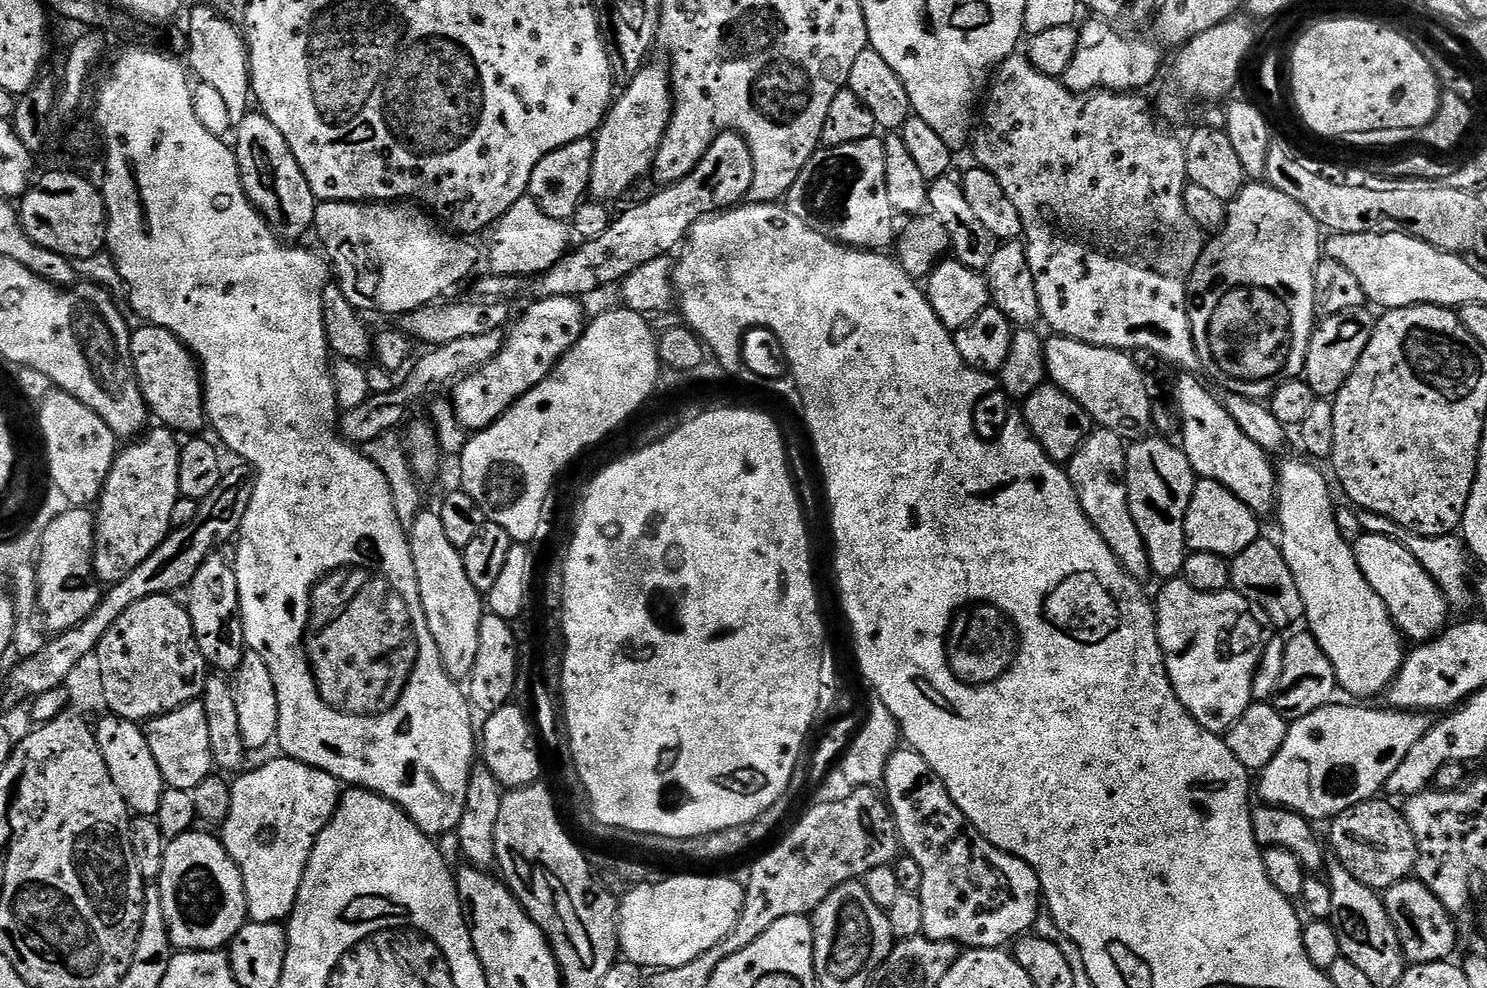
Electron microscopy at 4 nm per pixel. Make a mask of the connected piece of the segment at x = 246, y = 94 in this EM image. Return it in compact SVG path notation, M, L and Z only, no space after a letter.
M211 5L198 6L190 14L188 32L186 31L187 54L186 62L191 73L199 81L218 90L223 101L231 106L253 103L252 61L245 33Z

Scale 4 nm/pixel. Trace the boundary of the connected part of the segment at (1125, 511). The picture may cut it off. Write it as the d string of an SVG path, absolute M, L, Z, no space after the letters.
M1097 427L1082 442L1082 446L1078 446L1066 465L1066 471L1076 487L1078 502L1082 502L1086 518L1090 518L1094 530L1106 538L1106 546L1110 546L1114 558L1118 558L1120 565L1134 579L1147 581L1152 567L1146 542L1142 534L1138 534L1138 526L1134 526L1134 514L1130 514L1128 505L1128 448L1124 437L1108 428Z

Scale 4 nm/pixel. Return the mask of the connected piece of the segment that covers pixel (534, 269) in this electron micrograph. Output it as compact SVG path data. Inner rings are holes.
M525 194L501 220L497 220L491 229L492 245L488 248L488 264L498 276L518 276L529 278L548 272L552 266L563 259L570 251L568 243L574 240L569 225L563 220L550 218L538 210L538 202ZM569 232L569 233L568 233Z

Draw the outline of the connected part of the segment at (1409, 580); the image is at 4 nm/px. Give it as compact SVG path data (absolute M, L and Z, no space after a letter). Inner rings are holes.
M1373 532L1361 534L1354 542L1356 561L1370 586L1382 598L1392 621L1400 629L1405 641L1423 642L1431 640L1449 623L1450 609L1438 582L1426 574L1426 570L1391 536L1379 536Z

